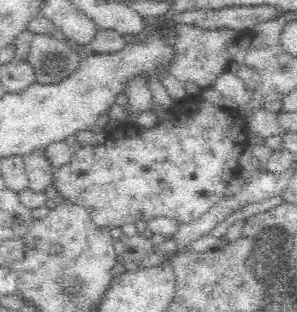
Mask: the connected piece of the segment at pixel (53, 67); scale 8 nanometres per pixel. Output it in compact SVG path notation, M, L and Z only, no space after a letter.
M34 34L34 38L30 42L30 53L25 59L33 69L38 84L58 83L68 77L70 73L76 71L81 60L72 46L68 45L68 41L59 40L58 37L48 34Z

